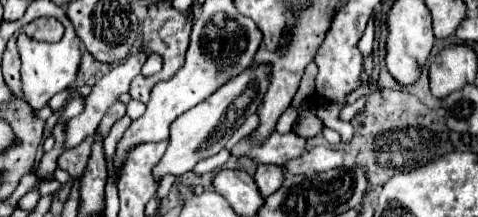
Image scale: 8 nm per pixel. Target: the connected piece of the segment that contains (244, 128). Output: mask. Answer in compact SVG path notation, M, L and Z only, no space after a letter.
M252 114L252 116L250 116L250 118L248 118L248 120L246 120L246 122L244 122L236 132L234 132L234 134L232 134L232 138L228 140L226 148L228 148L228 150L232 150L232 146L234 146L240 138L244 138L244 136L252 134L252 132L258 128L258 124L260 124L260 118L258 118L256 114Z

